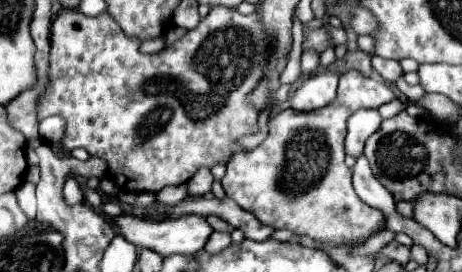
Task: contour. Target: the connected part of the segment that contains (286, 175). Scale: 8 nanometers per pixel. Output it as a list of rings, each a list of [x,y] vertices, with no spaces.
[[[349,69],[347,73],[341,75],[337,97],[329,105],[307,113],[293,111],[293,109],[279,111],[273,119],[269,119],[267,137],[259,147],[255,147],[253,151],[235,153],[227,161],[227,173],[221,179],[221,185],[227,197],[231,197],[237,205],[247,203],[247,205],[241,205],[241,209],[253,213],[261,223],[273,229],[287,229],[293,235],[307,235],[317,243],[343,245],[343,243],[369,239],[373,233],[385,227],[387,219],[383,211],[363,203],[355,193],[351,185],[351,169],[345,165],[343,139],[347,129],[347,119],[357,109],[367,109],[367,107],[377,109],[379,105],[389,103],[391,99],[395,99],[395,93],[391,91],[389,85],[375,81],[371,77],[365,77],[355,69]]]

